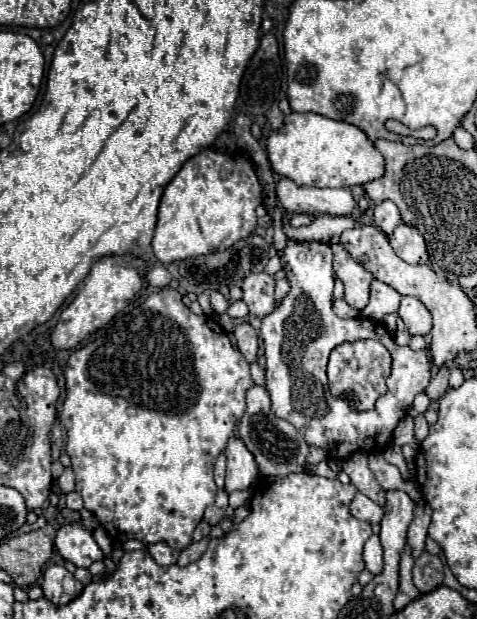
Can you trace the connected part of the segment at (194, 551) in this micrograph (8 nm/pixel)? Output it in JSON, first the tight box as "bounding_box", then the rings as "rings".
{"bounding_box":[178,536,210,566],"rings":[[[204,536],[202,540],[198,542],[192,542],[186,550],[180,552],[180,558],[178,558],[178,566],[186,566],[190,562],[196,562],[208,548],[208,542],[210,542],[210,536]]]}

